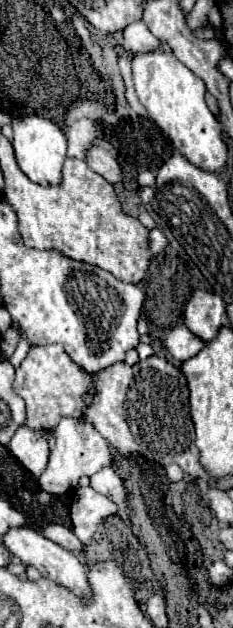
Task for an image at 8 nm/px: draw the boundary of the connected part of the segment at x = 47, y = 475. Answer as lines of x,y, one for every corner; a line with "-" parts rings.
62,416
58,426
52,430
52,436
56,440
56,446
50,452
50,462
48,462
46,470
38,478
42,490
46,490
48,494
64,494
70,488
78,486
80,476
92,476
94,472
98,472
104,466
114,466
112,452
110,452
106,438
102,438
102,434
96,430
96,426
92,422
88,422
84,416
82,418

